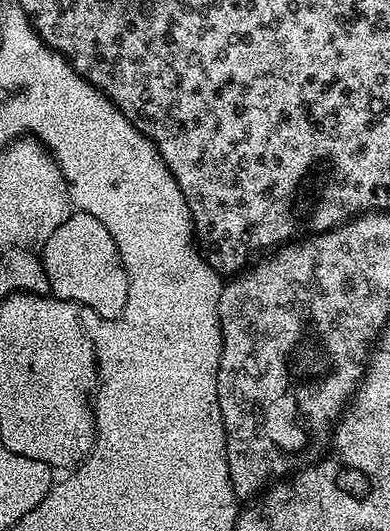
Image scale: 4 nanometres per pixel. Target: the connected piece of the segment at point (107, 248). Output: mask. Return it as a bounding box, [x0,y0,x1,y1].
[41,209,125,317]

